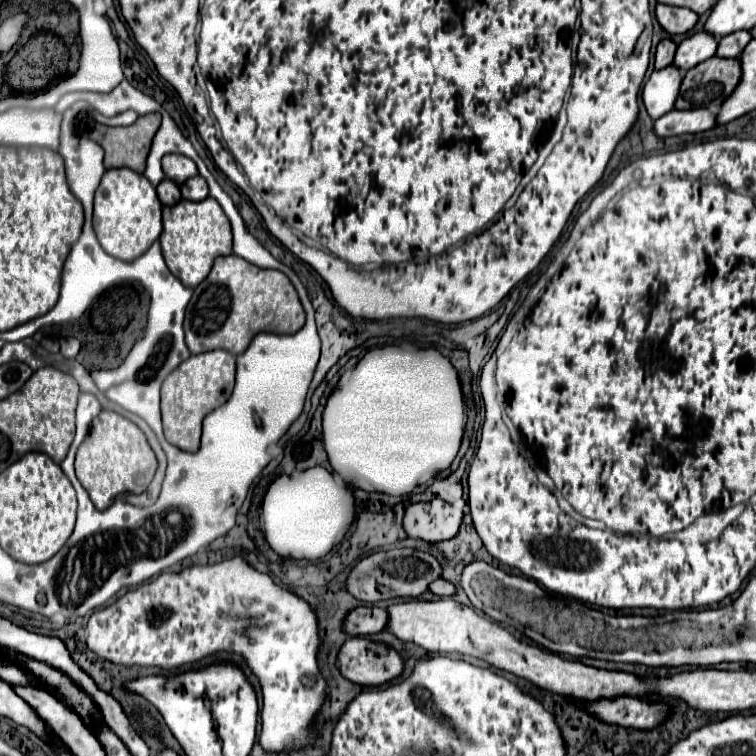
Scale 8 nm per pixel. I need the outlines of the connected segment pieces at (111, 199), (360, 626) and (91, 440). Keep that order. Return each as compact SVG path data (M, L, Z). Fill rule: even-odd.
M112 168L104 174L94 198L94 230L100 246L114 258L132 262L142 256L162 232L162 204L156 188L144 174L130 168Z
M360 606L354 608L344 620L344 628L352 636L370 636L378 634L388 626L388 612L378 606Z
M102 410L76 454L76 476L98 510L106 510L120 494L142 494L158 468L156 456L142 430L116 412Z

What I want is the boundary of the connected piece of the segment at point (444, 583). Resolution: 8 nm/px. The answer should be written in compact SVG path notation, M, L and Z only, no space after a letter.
M440 578L440 580L436 580L436 582L430 584L430 590L432 590L434 594L438 594L438 596L452 596L452 594L456 592L456 586L454 586L452 582Z

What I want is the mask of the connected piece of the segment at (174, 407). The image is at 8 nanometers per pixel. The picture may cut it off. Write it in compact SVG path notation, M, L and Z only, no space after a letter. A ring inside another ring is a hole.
M212 350L204 354L190 356L184 360L162 384L162 422L164 436L170 444L180 446L182 450L196 452L200 448L202 420L230 398L234 388L236 356L226 350Z

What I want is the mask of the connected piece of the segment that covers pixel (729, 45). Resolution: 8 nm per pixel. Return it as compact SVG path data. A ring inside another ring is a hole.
M746 30L728 34L728 36L724 36L720 40L720 46L718 46L716 56L720 56L720 58L738 58L750 40L752 40L752 36Z

